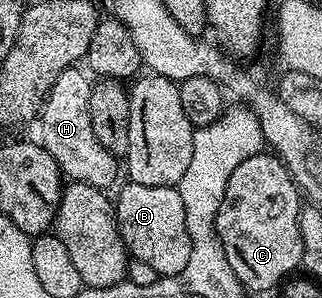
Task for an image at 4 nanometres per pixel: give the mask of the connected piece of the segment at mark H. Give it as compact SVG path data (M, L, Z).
M69 68L60 72L56 82L52 84L40 113L42 122L42 138L40 144L56 160L63 175L70 182L83 182L92 188L103 192L109 191L109 186L120 174L119 159L100 140L96 140L96 132L92 132L92 116L90 101L92 100L92 78L85 69Z

